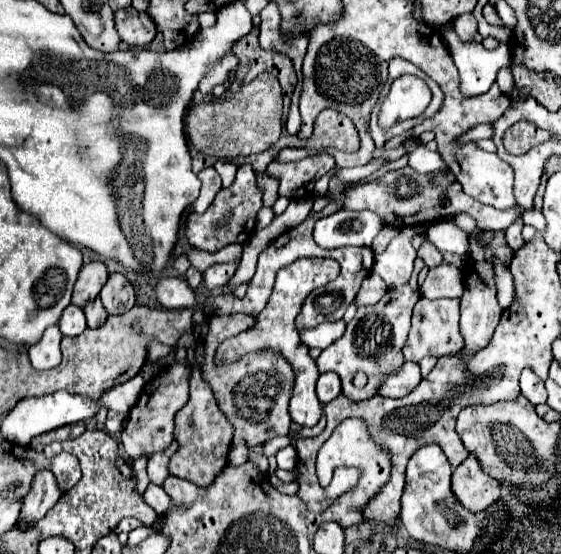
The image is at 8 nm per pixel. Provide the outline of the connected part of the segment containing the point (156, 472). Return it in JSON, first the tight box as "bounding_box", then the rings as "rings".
{"bounding_box":[147,443,177,485],"rings":[[[177,443],[169,445],[169,449],[165,449],[163,453],[155,453],[153,457],[149,457],[149,465],[147,465],[147,473],[149,473],[149,481],[155,485],[161,485],[169,473],[167,473],[167,463],[171,459],[171,455],[177,451]]]}

